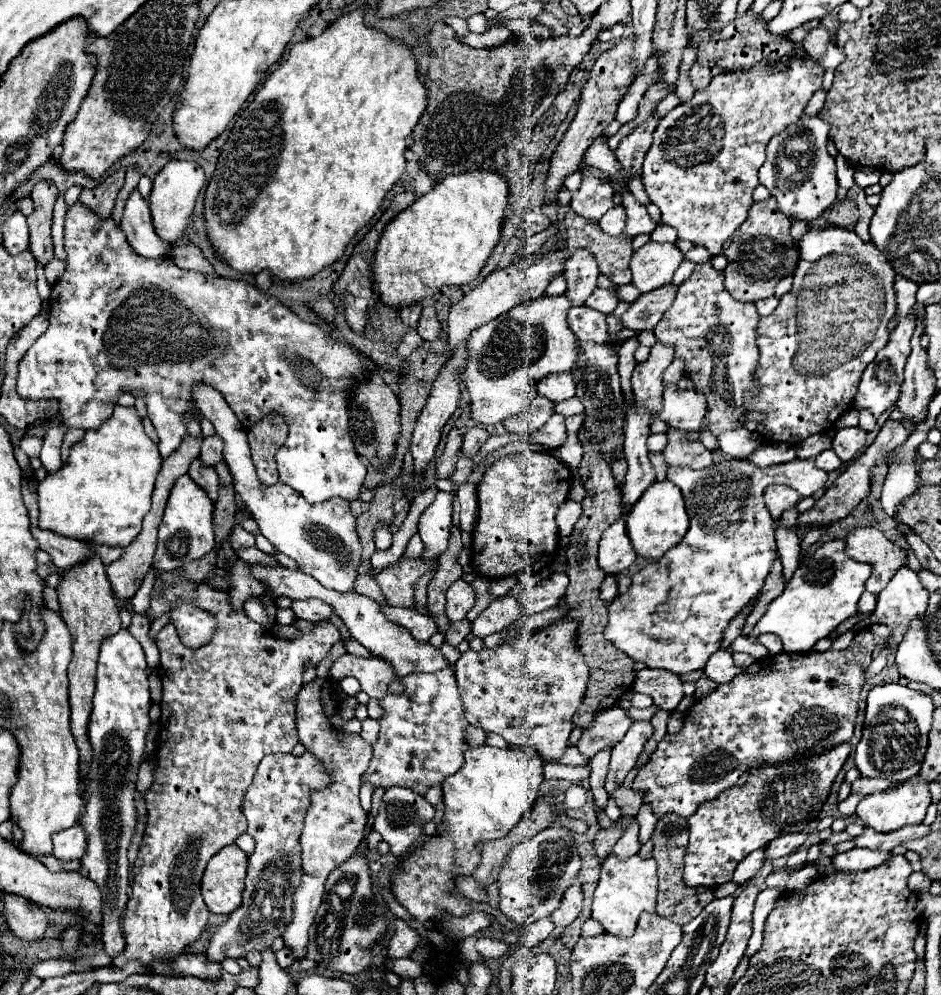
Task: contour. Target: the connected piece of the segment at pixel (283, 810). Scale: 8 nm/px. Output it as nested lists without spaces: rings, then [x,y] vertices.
[[[308,750],[302,756],[270,754],[262,758],[242,804],[248,820],[248,834],[256,840],[256,850],[248,858],[244,900],[214,932],[206,950],[210,962],[246,958],[250,950],[264,952],[272,946],[274,938],[286,930],[286,922],[290,922],[290,894],[294,894],[294,886],[298,886],[302,878],[300,834],[306,810],[310,808],[310,794],[322,790],[330,782],[326,766]]]

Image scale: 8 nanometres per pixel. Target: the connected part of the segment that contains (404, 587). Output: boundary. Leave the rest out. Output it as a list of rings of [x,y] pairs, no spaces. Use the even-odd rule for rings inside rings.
[[[422,558],[416,560],[400,560],[380,572],[380,590],[384,592],[386,600],[392,606],[414,606],[414,586],[420,576],[424,576],[438,560],[424,562]]]

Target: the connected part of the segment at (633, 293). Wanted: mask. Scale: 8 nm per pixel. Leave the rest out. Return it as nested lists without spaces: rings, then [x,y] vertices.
[[[626,284],[626,286],[618,286],[616,296],[618,296],[620,302],[630,304],[630,302],[634,302],[634,300],[640,298],[640,292],[638,292],[638,288],[634,284]]]

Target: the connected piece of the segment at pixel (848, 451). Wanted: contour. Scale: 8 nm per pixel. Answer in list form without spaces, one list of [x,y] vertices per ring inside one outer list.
[[[844,428],[832,440],[832,450],[840,460],[854,460],[866,446],[866,432],[862,428]]]

